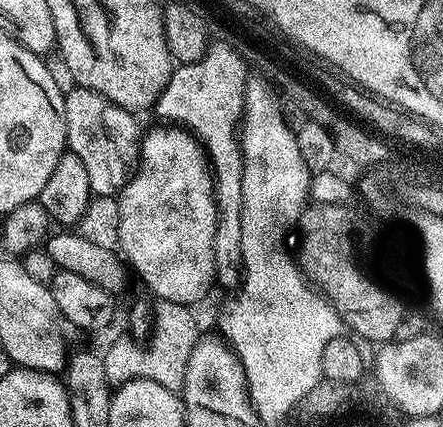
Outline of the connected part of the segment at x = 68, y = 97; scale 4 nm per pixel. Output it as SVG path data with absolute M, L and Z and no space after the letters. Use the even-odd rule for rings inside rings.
M73 87L70 90L65 93L68 152L79 155L93 193L98 197L112 197L121 192L138 160L142 130L137 130L137 121L133 118L136 116L130 110L111 103L90 89Z

